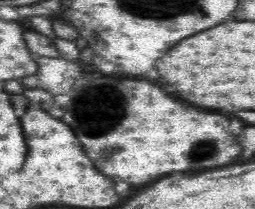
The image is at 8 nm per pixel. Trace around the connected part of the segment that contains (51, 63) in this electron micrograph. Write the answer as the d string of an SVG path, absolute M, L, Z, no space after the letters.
M34 55L32 59L38 65L38 73L32 77L20 79L20 83L24 87L40 87L54 95L68 93L76 81L76 77L82 73L82 69L76 63L70 63L62 57L46 59L46 57Z

